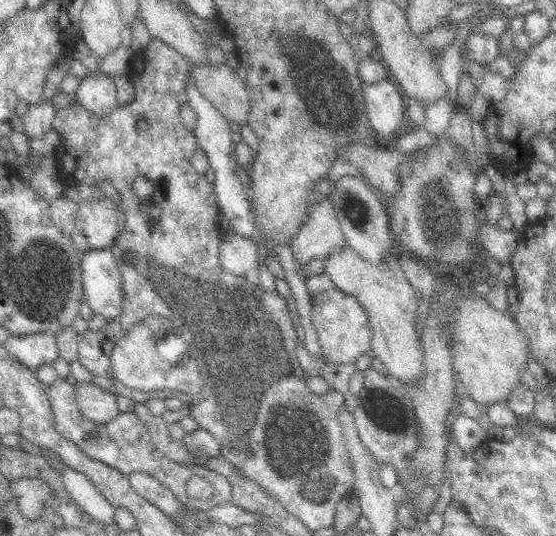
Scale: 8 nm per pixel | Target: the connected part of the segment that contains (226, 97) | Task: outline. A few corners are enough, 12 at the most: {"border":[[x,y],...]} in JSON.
{"border":[[190,63],[197,92],[242,125],[244,81],[225,63]]}

